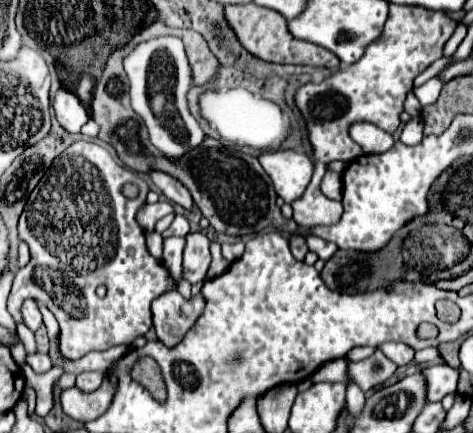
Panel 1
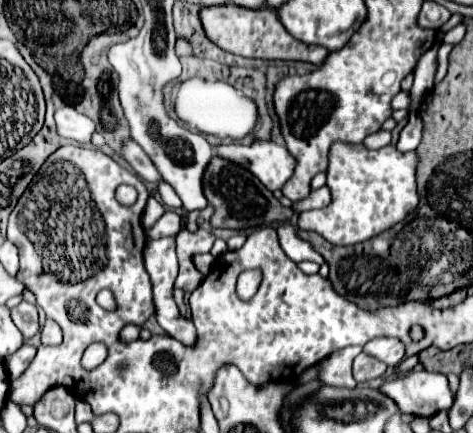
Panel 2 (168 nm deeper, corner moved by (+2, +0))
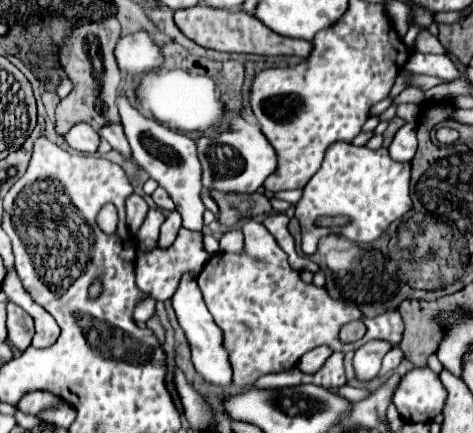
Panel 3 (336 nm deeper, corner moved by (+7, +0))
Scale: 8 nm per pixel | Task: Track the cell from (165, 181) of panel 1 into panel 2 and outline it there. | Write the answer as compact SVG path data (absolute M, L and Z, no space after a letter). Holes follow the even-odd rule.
M125 139L123 147L121 147L121 155L125 157L125 161L135 169L135 173L151 183L159 183L161 177L157 173L157 169L153 167L151 159L145 155L145 151L141 151L141 147L137 143L133 143L133 139Z

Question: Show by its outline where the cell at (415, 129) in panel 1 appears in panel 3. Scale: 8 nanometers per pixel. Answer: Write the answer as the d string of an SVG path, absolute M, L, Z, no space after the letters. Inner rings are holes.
M406 123L398 129L388 151L390 151L390 157L396 161L412 161L412 155L416 153L416 127L414 127L414 123Z

